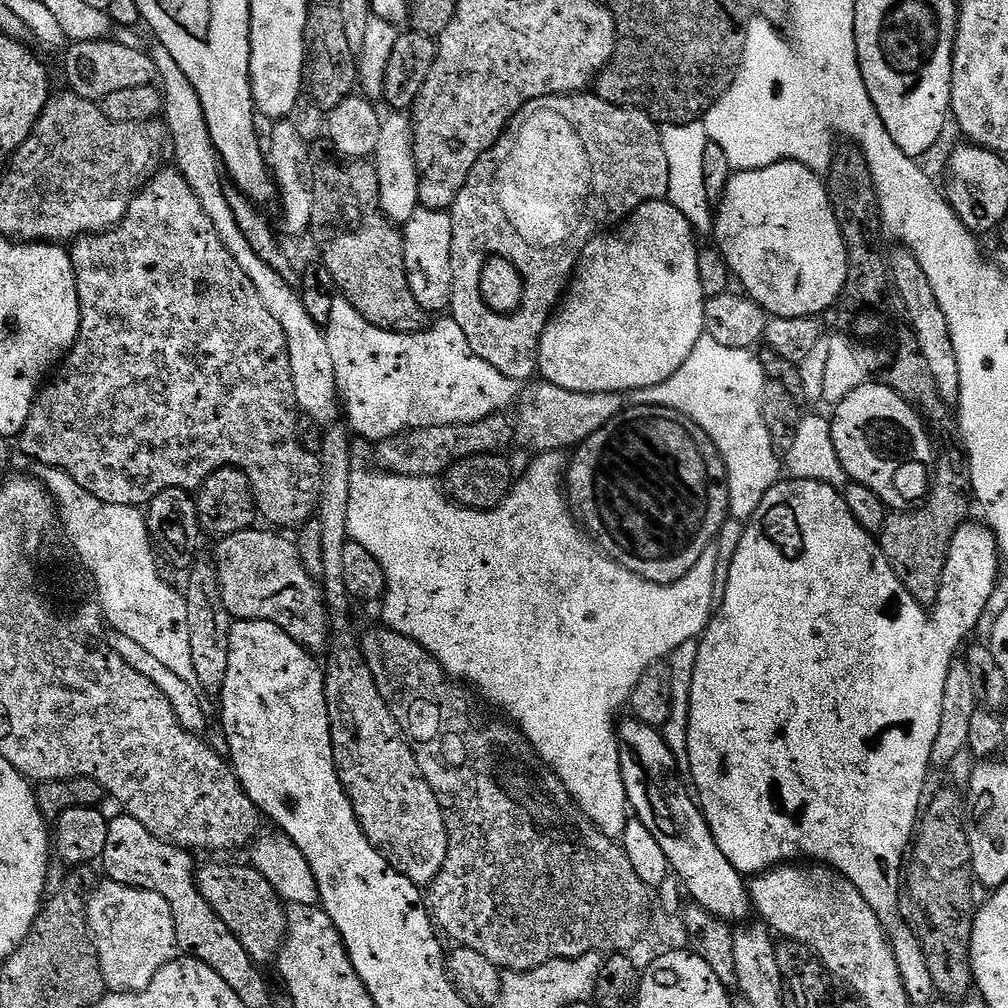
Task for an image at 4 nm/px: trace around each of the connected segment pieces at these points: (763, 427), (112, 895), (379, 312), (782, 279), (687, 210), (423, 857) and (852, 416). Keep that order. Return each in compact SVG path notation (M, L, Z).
M707 334L700 337L696 349L686 358L686 362L666 382L662 382L653 388L644 388L640 392L631 393L630 400L636 406L655 406L658 408L669 408L679 416L684 416L690 422L694 422L701 430L715 442L724 459L724 469L728 473L728 510L731 519L747 522L756 515L760 508L762 498L778 482L778 476L772 472L752 472L752 459L757 456L764 460L778 451L777 445L772 438L772 430L764 420L764 389L766 381L764 378L764 365L755 351L743 348L734 350L730 346L718 346L714 338Z
M101 883L94 891L91 901L91 919L96 936L99 937L101 956L103 956L104 972L111 984L116 985L116 992L145 992L154 982L160 970L171 960L177 959L176 923L170 910L170 902L162 898L162 894L154 894L150 890L131 888L129 884L106 886Z
M375 163L358 166L358 184L354 184L356 172L352 178L352 174L344 174L330 164L322 166L318 168L322 188L328 188L330 184L330 188L334 188L332 192L346 196L344 204L348 212L314 212L310 237L324 255L322 266L330 270L339 295L346 297L366 322L382 330L421 331L425 327L426 313L410 290L408 266L404 259L404 233L388 219L380 205L380 183Z
M783 160L780 164L775 164L769 168L759 168L754 172L736 172L728 182L728 188L722 194L724 200L718 204L718 223L714 228L715 243L718 250L724 256L728 264L728 270L733 277L741 284L743 291L751 299L755 300L769 317L781 316L782 318L813 318L819 317L819 312L824 312L827 308L835 306L845 295L848 281L850 279L850 257L848 248L844 245L844 234L836 215L832 209L832 203L828 197L828 190L825 181L817 173L810 171L804 164L798 164L794 160Z
M703 123L666 124L660 128L660 136L664 139L666 162L670 166L670 186L668 187L667 201L673 204L690 222L693 232L711 233L714 228L714 204L711 204L710 194L706 190L706 150L710 143L708 132Z
M344 636L340 640L344 648L333 647L332 657L326 664L324 693L332 727L332 745L336 769L340 771L340 781L354 806L354 814L366 834L366 838L382 853L398 871L417 886L431 885L448 857L450 824L444 807L438 802L436 791L421 774L411 743L406 739L399 722L382 698L374 682L372 672L364 660L359 647L348 648L352 640Z
M866 382L842 403L835 405L834 412L836 416L831 417L832 437L849 481L874 490L874 494L878 494L878 498L882 498L882 502L897 513L911 512L921 507L932 491L934 465L938 456L934 451L933 437L919 414L894 390L879 382Z

